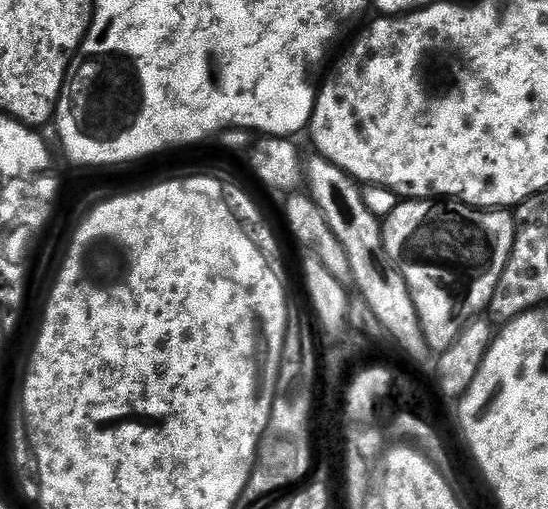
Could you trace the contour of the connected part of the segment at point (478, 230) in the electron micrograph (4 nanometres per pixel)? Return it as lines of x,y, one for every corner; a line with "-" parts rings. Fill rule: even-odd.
402,200
385,218
382,249
389,265
406,281
431,351
447,350
494,299
500,276
514,250
516,222
506,214
509,213
502,208
467,206
457,200

